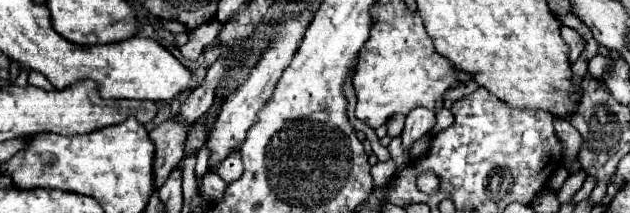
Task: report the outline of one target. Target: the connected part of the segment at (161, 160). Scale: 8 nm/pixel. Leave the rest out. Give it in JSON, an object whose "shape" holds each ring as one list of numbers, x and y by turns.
{"shape":[[168,119,154,131,150,131,150,141,154,143,154,189,160,189,162,183,168,179,170,171,176,169,176,165,182,159,182,145,188,133,188,125,182,125,180,121]]}

